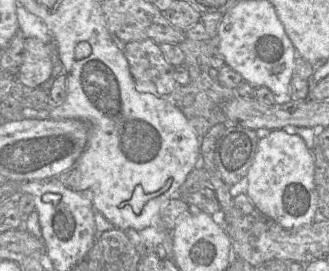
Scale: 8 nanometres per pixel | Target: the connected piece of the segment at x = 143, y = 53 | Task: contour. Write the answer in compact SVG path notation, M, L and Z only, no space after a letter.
M151 39L128 42L124 44L124 55L137 83L156 89L162 97L176 89L174 67L165 59L160 44Z

